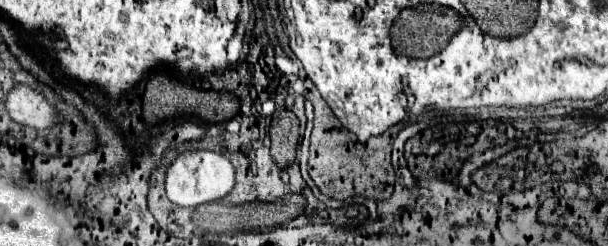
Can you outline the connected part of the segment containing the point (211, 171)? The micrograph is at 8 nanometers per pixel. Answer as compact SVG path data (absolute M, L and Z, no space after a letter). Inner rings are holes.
M194 150L194 152L186 152L176 156L168 168L166 168L166 196L172 204L178 206L198 206L198 204L206 204L206 202L218 202L222 200L234 186L234 166L232 162L218 152L210 152L210 150Z

